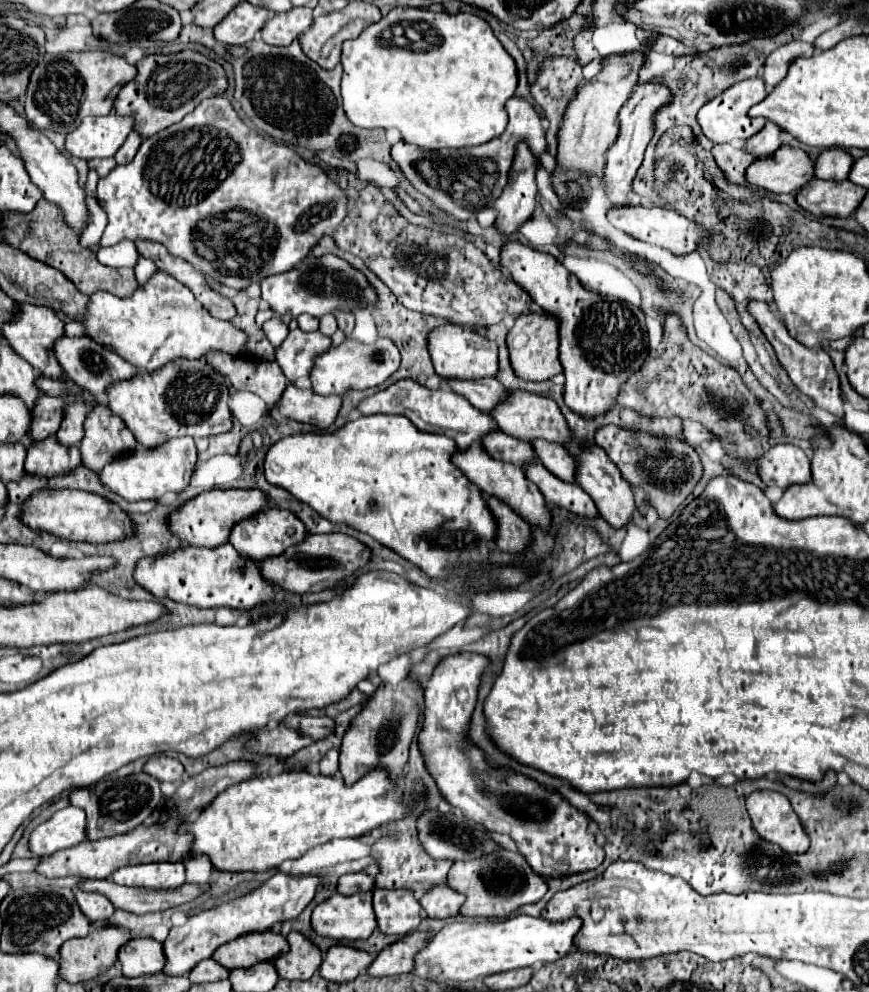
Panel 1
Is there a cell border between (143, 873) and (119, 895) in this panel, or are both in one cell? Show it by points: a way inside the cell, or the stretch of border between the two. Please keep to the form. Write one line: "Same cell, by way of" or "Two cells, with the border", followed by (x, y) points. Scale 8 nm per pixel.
Two cells, with the border (110, 877), (112, 882), (122, 886), (150, 890), (175, 890), (187, 883)

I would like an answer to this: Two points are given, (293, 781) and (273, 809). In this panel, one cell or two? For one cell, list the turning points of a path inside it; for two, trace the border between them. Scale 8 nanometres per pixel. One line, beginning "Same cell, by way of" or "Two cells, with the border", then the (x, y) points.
Same cell, by way of (290, 799)

